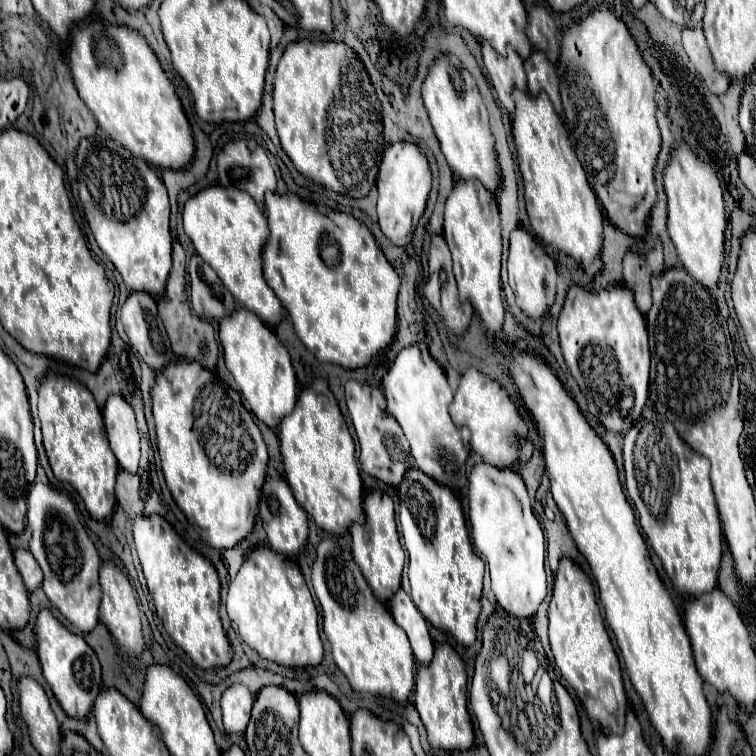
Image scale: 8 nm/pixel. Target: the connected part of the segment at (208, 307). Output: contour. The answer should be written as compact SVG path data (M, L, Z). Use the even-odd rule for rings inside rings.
M193 255L189 261L189 279L191 309L195 315L205 319L223 319L235 311L231 293L223 287L215 271L199 255Z

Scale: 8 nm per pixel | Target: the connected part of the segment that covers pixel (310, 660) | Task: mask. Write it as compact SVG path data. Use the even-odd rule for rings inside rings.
M259 545L253 549L237 575L231 579L229 591L227 591L227 615L237 625L237 631L241 639L255 649L263 659L269 659L283 667L311 667L319 665L323 659L323 645L319 639L319 627L317 627L317 609L313 603L313 597L305 585L305 579L301 575L301 569L287 559L281 559L277 553L271 553L267 545Z

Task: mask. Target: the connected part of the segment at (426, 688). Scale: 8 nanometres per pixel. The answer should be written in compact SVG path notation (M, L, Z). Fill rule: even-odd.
M439 643L435 647L435 657L429 665L421 665L415 683L415 709L427 731L427 741L431 747L445 751L461 751L473 747L473 725L467 711L467 673L463 661L453 651L449 643Z

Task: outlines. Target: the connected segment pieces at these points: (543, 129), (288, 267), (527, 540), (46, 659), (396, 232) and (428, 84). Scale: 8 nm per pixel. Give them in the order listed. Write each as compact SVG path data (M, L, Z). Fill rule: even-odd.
M515 89L515 113L513 113L513 139L517 145L517 157L519 157L519 169L523 177L523 195L525 195L525 207L531 223L531 233L539 237L541 245L555 247L569 255L589 279L593 279L595 273L603 269L601 261L601 245L603 245L603 213L599 207L599 201L593 193L593 189L587 183L587 175L581 167L581 163L575 157L575 165L571 165L561 149L559 133L563 129L561 119L557 117L547 93L539 93L537 97L531 97L529 93L523 93Z
M267 193L265 211L271 237L263 249L263 275L287 309L303 345L319 361L345 369L379 365L397 329L399 277L375 243L371 231L351 215L323 209L323 205L303 203L297 195Z
M479 463L469 475L469 521L473 545L479 557L487 563L491 575L491 589L497 593L497 605L509 615L529 619L535 615L537 607L547 595L545 587L545 535L531 511L531 501L525 483L513 469L495 469L493 465Z
M43 609L37 617L37 657L43 667L43 675L63 707L63 711L73 719L87 719L91 713L93 701L97 693L101 691L101 667L95 651L83 641L83 637L71 633L67 627L63 627L47 609Z
M393 143L383 155L381 167L379 167L379 177L377 177L377 223L383 235L393 243L393 245L407 245L413 237L413 229L417 227L423 211L425 211L425 201L431 191L431 169L427 163L425 153L415 145L415 143Z
M447 57L431 65L429 75L423 83L423 101L429 113L431 125L439 139L441 151L455 179L477 179L487 191L495 193L499 189L499 161L495 153L495 141L489 127L489 113L479 95L475 79L461 67L451 65Z

